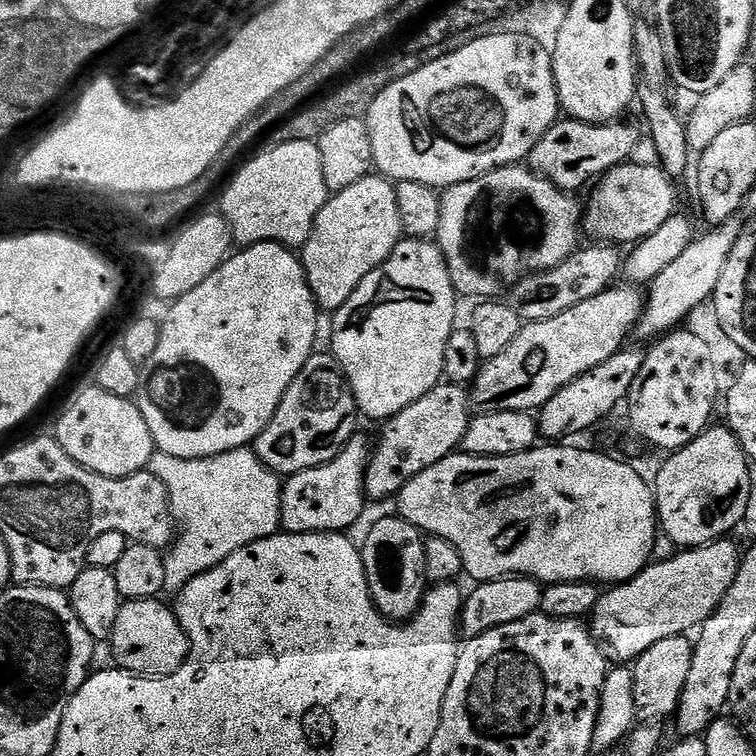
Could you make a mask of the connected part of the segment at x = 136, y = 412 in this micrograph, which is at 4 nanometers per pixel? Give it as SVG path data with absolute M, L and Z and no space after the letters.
M95 386L84 388L64 408L56 420L54 438L86 470L110 478L122 478L147 469L157 446L152 441L150 426L142 418L140 407L129 398L106 394Z

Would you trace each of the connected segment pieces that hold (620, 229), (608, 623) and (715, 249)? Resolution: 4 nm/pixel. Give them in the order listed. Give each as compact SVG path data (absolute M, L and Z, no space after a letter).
M631 162L620 164L606 172L591 189L590 206L582 216L585 235L596 242L619 244L639 243L675 215L675 183L658 164L638 166Z
M721 538L710 544L703 544L700 548L690 548L677 551L668 560L649 563L632 580L625 580L609 587L601 595L600 601L594 606L590 617L590 631L592 640L600 647L604 659L616 666L631 665L654 642L662 642L662 638L683 636L699 629L704 620L722 602L726 590L734 582L740 569L741 549L731 544L731 539Z
M733 218L725 224L715 225L705 236L697 235L686 250L658 278L654 278L646 288L644 313L640 315L640 323L634 332L638 337L652 342L661 334L679 329L680 324L699 304L707 305L712 299L712 291L718 286L718 278L722 278L722 266L726 266L726 258L730 250L734 250L734 242L740 236L741 221Z

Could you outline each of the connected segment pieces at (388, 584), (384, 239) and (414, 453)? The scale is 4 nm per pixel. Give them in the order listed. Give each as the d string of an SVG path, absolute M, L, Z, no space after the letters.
M399 514L384 516L364 536L360 557L368 583L368 593L377 610L393 622L407 622L412 619L424 603L426 577L424 567L425 537L419 528L406 522Z
M369 174L354 182L354 186L329 195L302 249L304 273L317 309L324 311L325 308L328 314L335 314L350 294L358 290L362 278L378 270L378 266L390 258L403 236L393 181L379 174Z
M441 382L430 394L418 398L406 410L383 421L380 437L364 467L364 495L369 501L388 500L400 493L422 470L453 455L461 447L470 419L470 396L461 385Z

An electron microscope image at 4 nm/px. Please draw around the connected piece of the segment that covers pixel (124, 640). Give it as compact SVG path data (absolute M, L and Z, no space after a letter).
M155 599L151 600L133 600L125 603L118 618L114 622L114 630L110 647L112 647L112 656L116 660L136 660L135 671L145 676L169 676L171 672L177 672L188 657L188 639L182 630L182 626L176 621L176 613L171 607L164 604L156 604Z

